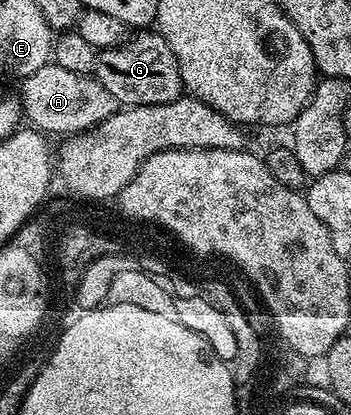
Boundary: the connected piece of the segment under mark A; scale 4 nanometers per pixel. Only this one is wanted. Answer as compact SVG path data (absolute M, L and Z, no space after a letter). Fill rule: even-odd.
M55 64L38 68L38 72L23 79L19 86L18 97L23 117L27 121L29 118L32 121L29 123L35 129L48 136L82 134L85 130L91 130L102 120L106 120L118 109L114 96L110 96L108 89L95 76L66 72L66 68Z

